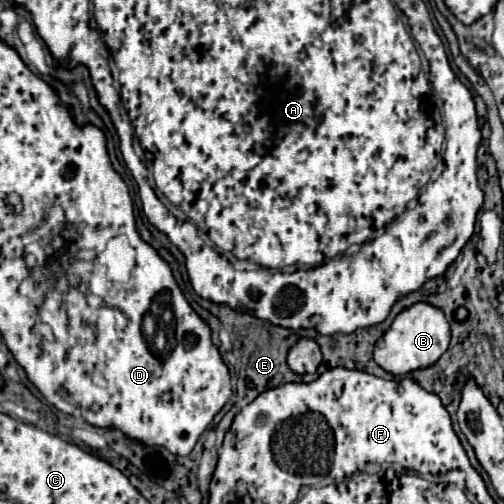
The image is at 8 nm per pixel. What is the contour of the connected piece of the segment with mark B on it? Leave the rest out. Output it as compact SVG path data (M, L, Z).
M415 303L413 307L401 311L389 331L377 341L375 363L391 375L407 375L415 369L427 369L435 365L437 359L447 351L449 339L449 323L443 311L427 303Z

